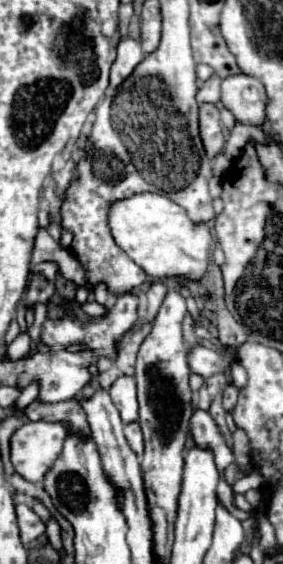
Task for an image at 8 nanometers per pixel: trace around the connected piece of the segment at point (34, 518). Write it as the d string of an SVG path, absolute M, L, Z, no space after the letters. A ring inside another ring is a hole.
M17 504L17 524L21 530L21 540L25 544L29 544L29 542L33 542L45 534L43 520L27 504Z

